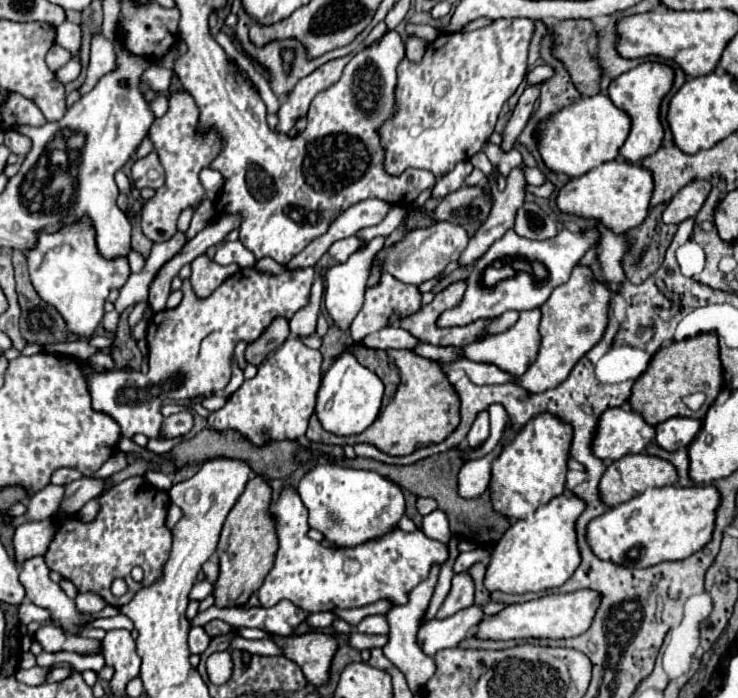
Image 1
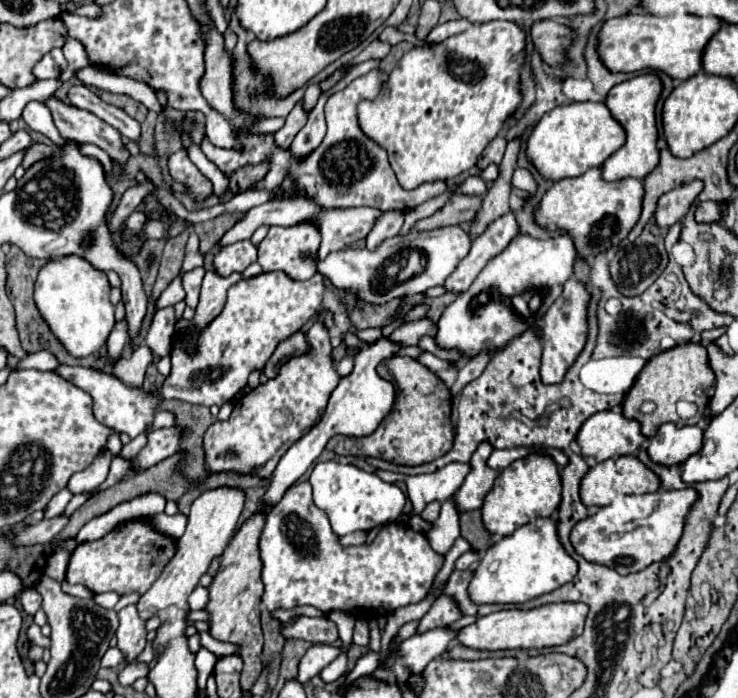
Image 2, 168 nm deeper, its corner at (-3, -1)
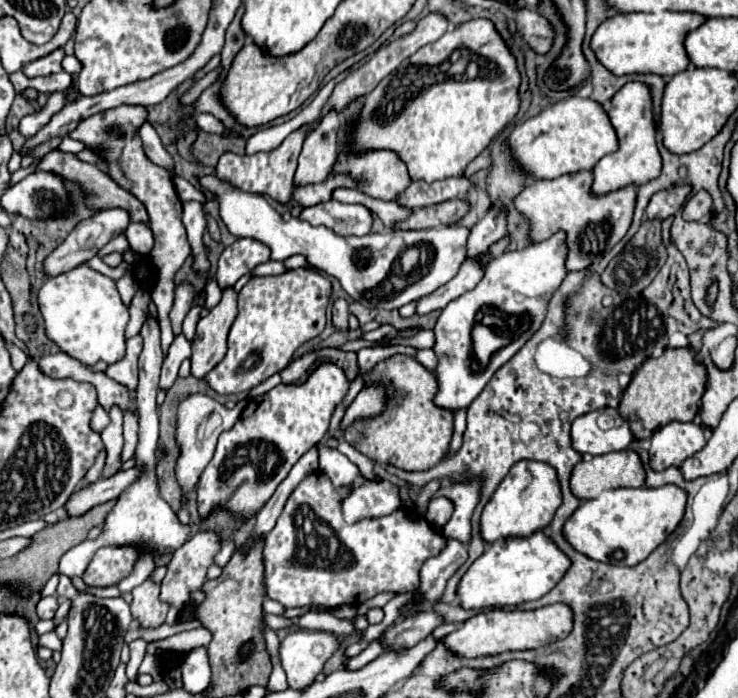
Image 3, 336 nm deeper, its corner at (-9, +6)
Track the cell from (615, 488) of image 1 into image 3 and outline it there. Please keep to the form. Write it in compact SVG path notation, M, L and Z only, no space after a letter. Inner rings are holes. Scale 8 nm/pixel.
M616 451L580 461L570 479L572 493L586 501L594 499L606 489L616 487L642 487L646 483L646 471L636 451Z

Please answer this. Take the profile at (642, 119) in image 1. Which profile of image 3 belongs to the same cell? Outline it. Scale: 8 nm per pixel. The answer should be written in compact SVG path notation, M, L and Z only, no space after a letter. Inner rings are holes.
M640 81L626 83L626 87L622 87L622 91L614 95L608 117L618 133L620 149L616 153L602 157L594 165L592 191L596 195L604 195L604 193L622 189L626 185L642 185L650 179L656 179L662 169L662 157L656 147L656 125L652 121L652 93L646 83L640 83Z

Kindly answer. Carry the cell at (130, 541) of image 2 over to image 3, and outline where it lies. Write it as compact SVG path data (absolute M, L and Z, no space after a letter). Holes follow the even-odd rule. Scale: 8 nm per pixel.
M122 545L122 547L100 547L82 579L90 587L108 587L120 583L134 569L136 559L142 555L140 547Z

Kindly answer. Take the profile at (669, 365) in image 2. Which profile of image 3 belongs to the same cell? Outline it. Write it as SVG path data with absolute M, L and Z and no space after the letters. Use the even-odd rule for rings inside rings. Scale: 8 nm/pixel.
M690 347L664 349L660 357L650 357L632 375L630 385L624 389L620 401L620 415L630 423L636 439L650 439L650 435L670 421L692 421L700 409L700 401L706 389L706 365L694 359Z

